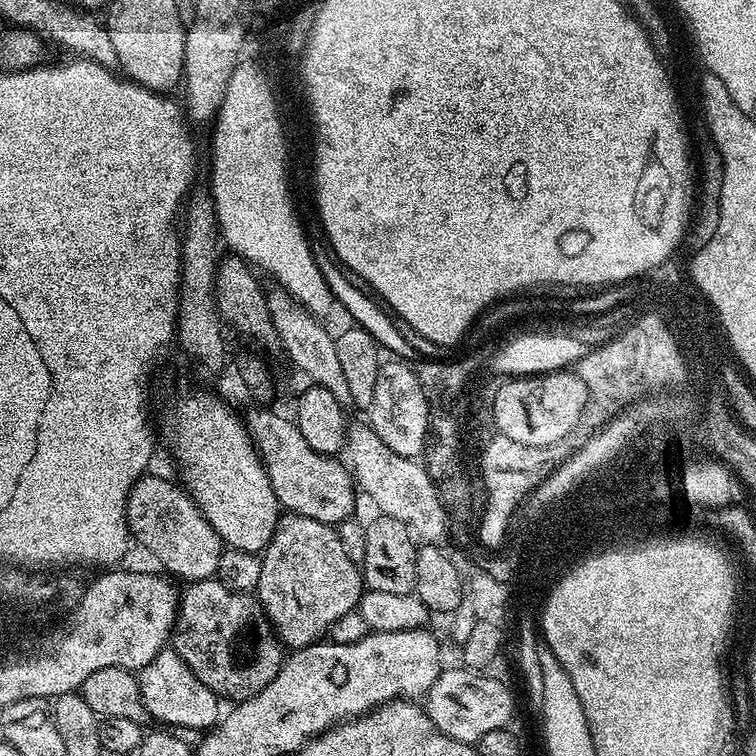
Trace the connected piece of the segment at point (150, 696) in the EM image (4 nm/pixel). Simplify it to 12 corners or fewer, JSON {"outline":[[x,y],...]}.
{"outline":[[163,648],[138,679],[161,725],[208,730],[221,701]]}

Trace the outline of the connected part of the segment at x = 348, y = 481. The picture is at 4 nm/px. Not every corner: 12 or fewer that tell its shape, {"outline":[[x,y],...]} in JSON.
{"outline":[[289,417],[246,423],[281,509],[333,526],[353,515],[354,476]]}

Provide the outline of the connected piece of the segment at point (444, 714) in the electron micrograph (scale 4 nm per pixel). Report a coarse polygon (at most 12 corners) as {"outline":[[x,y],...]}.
{"outline":[[445,667],[422,707],[439,732],[475,745],[508,728],[511,690]]}

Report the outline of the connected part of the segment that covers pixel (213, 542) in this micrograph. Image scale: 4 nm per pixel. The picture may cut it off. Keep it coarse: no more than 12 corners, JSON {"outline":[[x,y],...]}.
{"outline":[[145,474],[131,539],[177,581],[213,579],[219,534],[179,483]]}

